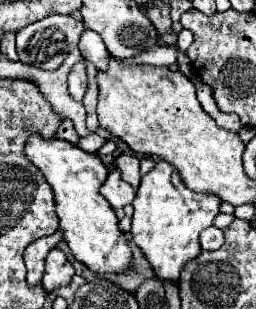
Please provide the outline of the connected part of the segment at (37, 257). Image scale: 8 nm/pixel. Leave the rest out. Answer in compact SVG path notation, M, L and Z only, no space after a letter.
M58 229L54 235L36 239L34 243L30 243L24 251L24 261L28 267L28 283L30 285L38 285L42 281L44 275L44 259L46 255L62 241L62 231Z

